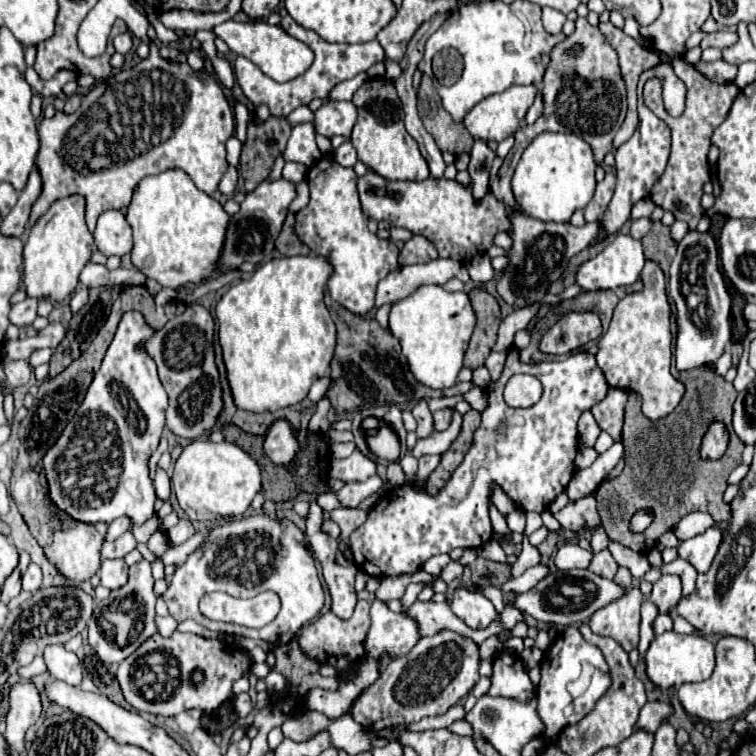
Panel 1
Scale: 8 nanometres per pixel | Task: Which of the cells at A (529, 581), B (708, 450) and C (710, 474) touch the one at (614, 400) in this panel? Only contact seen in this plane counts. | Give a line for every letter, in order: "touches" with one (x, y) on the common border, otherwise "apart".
A: apart
B: apart
C: touches (624, 415)

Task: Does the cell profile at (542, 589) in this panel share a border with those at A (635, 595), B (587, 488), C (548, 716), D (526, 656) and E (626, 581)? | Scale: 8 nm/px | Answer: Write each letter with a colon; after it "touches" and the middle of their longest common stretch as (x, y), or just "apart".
A: touches (605, 605)
B: apart
C: touches (569, 626)
D: apart
E: touches (618, 585)

